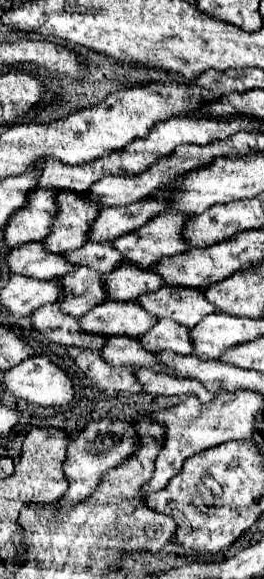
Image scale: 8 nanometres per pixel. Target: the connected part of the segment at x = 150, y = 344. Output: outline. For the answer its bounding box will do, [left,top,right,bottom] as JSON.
[137,319,193,355]

